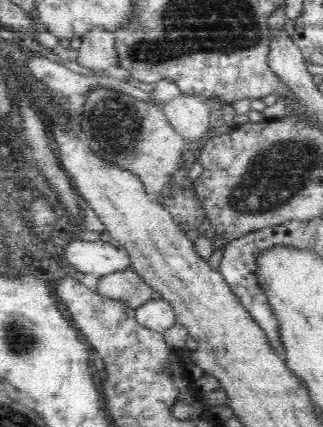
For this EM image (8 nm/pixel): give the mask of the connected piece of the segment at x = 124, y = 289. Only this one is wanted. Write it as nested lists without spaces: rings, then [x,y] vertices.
[[[125,268],[99,278],[97,292],[104,297],[123,302],[133,310],[153,299],[155,290],[133,269]]]

